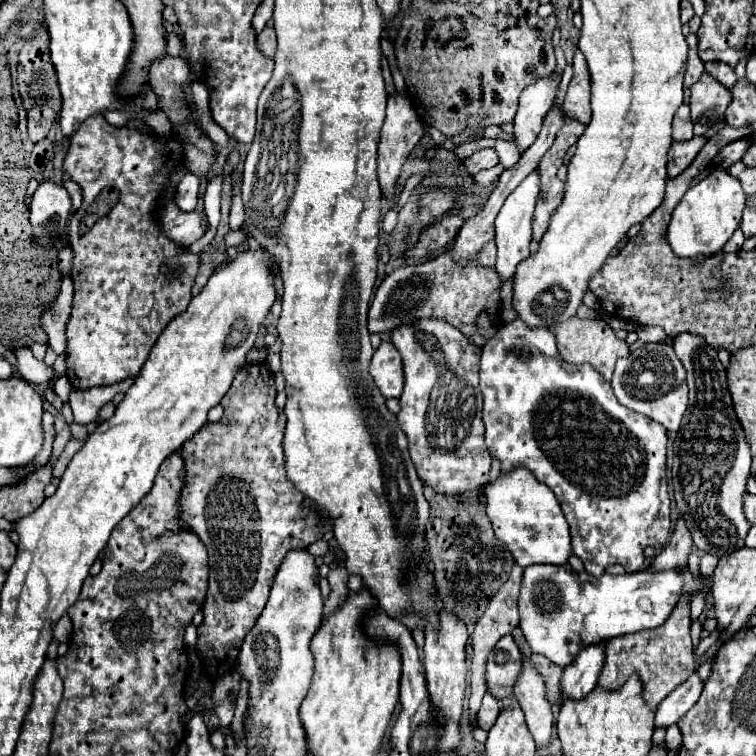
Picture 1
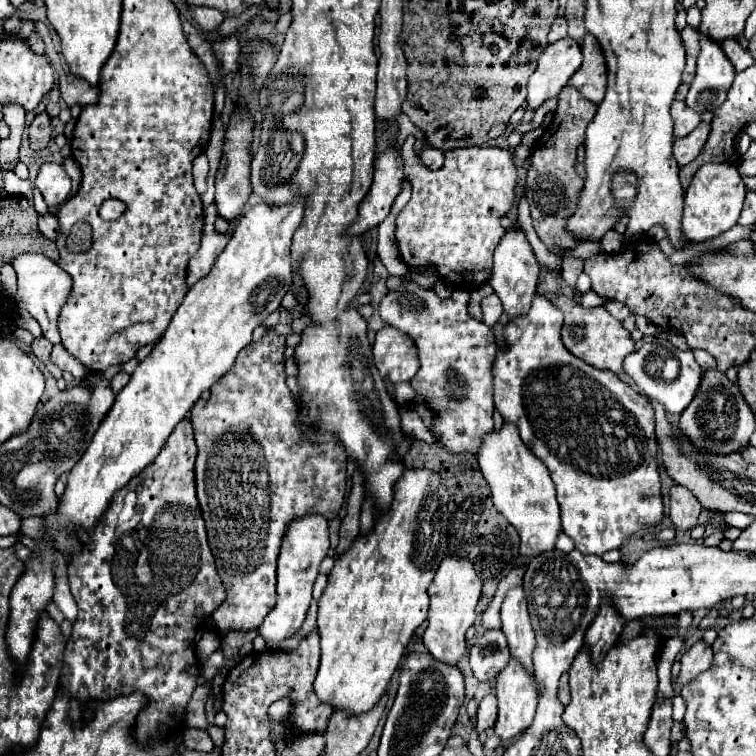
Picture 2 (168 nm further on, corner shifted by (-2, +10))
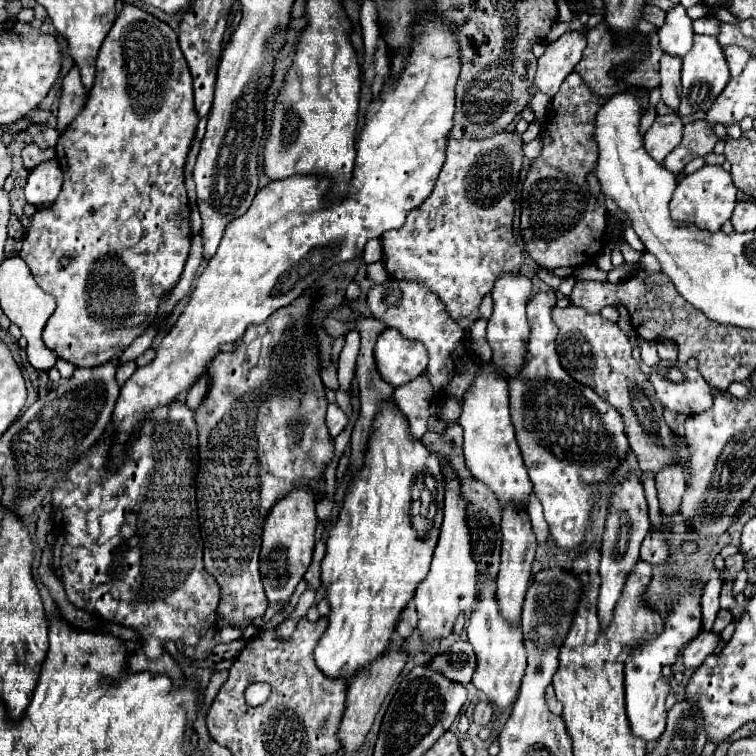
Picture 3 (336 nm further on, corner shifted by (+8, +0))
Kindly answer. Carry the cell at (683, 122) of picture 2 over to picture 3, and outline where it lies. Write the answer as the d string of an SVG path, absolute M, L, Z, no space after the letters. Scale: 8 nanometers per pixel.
M676 113L670 115L658 115L652 127L644 135L646 153L654 157L654 161L662 163L666 155L680 143L682 139L682 119Z

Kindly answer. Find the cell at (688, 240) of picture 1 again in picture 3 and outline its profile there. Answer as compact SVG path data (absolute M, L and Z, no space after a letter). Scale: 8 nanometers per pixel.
M704 165L702 169L686 175L682 183L678 183L672 199L670 199L670 215L674 221L692 223L706 231L720 231L720 227L732 217L736 205L736 193L732 175L720 165Z

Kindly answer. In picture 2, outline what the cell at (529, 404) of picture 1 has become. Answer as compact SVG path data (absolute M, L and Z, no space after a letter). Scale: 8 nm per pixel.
M534 297L532 307L526 315L514 317L510 323L504 325L502 335L506 341L506 347L498 347L496 349L496 359L492 365L492 377L494 377L494 409L502 415L504 423L512 423L518 427L522 441L528 445L528 449L540 459L544 461L544 465L550 471L550 477L556 485L556 495L558 495L558 503L562 509L562 531L574 541L576 549L584 555L598 555L602 557L606 551L610 549L622 549L636 531L646 529L646 527L658 527L664 519L664 501L662 501L662 485L660 485L660 473L658 473L658 443L656 443L656 423L654 423L654 409L650 405L650 401L646 397L642 397L640 393L636 393L628 383L624 383L622 379L618 379L612 371L604 371L604 369L596 369L588 363L584 363L582 359L574 357L570 351L566 351L566 347L560 341L560 327L562 327L562 313L544 297Z

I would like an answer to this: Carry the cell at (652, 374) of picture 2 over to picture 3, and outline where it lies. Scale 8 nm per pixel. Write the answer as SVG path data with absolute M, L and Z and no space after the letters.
M660 361L650 375L650 383L664 407L692 415L712 407L712 391L698 369L690 369L680 361Z

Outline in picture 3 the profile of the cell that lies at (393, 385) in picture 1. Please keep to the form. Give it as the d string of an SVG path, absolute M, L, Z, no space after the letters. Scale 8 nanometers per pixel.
M394 327L378 337L374 355L380 375L394 387L416 379L428 365L426 347L420 341L406 339Z

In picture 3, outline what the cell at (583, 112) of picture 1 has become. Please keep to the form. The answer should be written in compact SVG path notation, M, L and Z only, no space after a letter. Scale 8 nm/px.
M600 21L594 29L586 33L588 45L584 49L584 55L580 63L576 65L574 71L578 71L586 85L598 93L598 95L614 95L618 91L624 91L628 87L644 87L644 89L654 89L660 85L658 77L658 61L664 55L660 45L658 45L658 31L644 33L644 35L634 35L632 45L624 47L616 43L616 35L610 31L606 21Z

